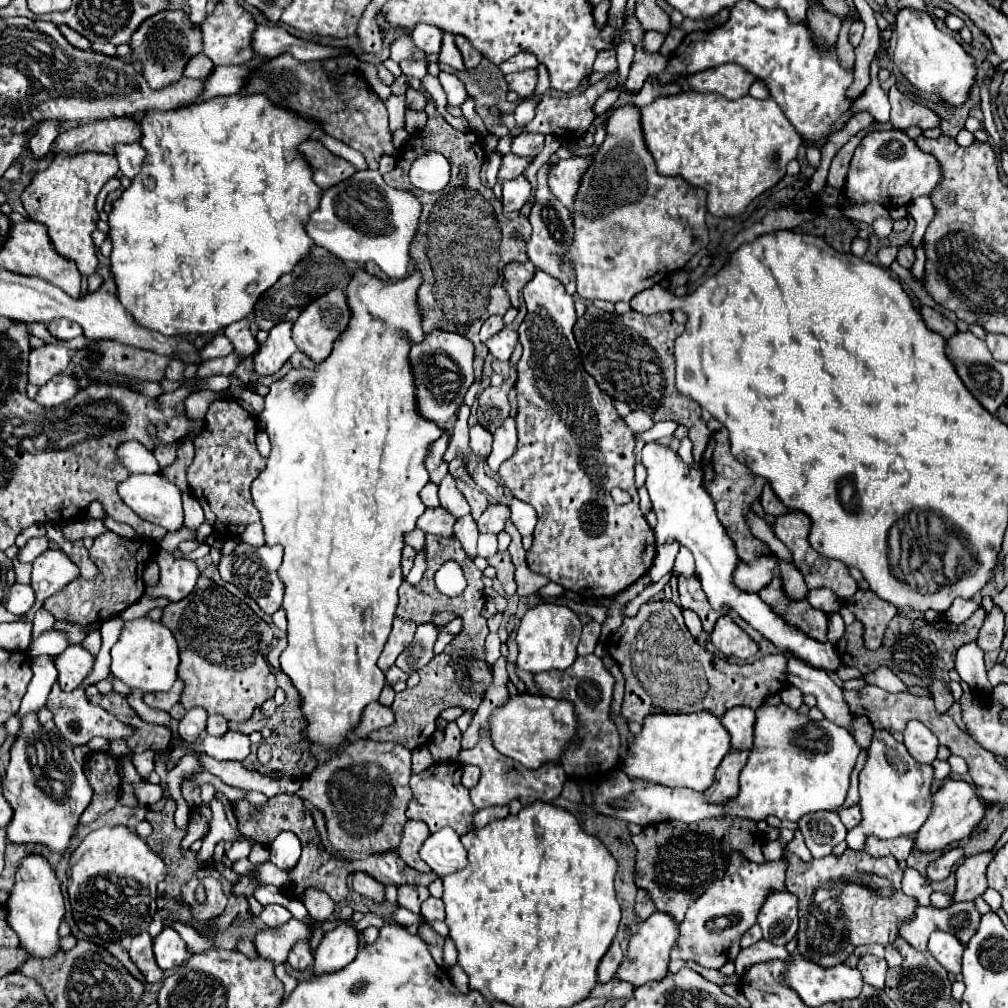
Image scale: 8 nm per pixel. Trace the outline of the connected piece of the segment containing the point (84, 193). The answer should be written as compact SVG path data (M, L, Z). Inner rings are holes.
M82 153L82 155L56 155L48 169L34 175L32 183L22 193L22 207L28 217L44 223L48 227L50 243L64 259L76 263L80 275L88 277L96 271L96 247L92 243L92 231L96 229L98 211L96 211L96 195L104 187L104 183L118 173L118 163L114 155L98 155L98 153Z

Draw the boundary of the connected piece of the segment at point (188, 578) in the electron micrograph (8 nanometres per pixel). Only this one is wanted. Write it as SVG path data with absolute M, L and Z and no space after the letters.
M156 547L154 561L160 567L160 581L156 587L146 589L146 597L150 599L166 597L168 601L180 601L194 589L200 577L200 571L194 561L176 559L172 553L160 547Z

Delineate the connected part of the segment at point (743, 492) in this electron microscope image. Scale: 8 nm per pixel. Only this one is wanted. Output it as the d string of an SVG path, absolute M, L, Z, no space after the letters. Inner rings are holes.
M720 429L720 431L712 433L712 437L708 441L708 447L702 455L700 467L702 467L702 473L704 473L704 487L706 487L708 495L714 499L716 515L718 515L720 523L726 527L728 537L734 541L738 557L744 559L744 561L752 561L760 555L770 553L768 547L748 531L748 525L746 525L746 515L752 511L752 503L760 497L762 485L766 481L762 477L754 475L746 465L742 465L740 461L734 459L734 455L730 453L730 439L728 439L726 429ZM746 475L748 475L748 481L746 481Z

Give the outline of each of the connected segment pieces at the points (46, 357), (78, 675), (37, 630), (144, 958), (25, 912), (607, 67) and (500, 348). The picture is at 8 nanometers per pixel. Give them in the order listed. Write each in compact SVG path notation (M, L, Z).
M42 345L30 351L28 357L28 383L42 387L54 375L64 373L70 363L70 351L62 345Z
M72 645L66 647L54 663L58 669L56 681L62 687L62 691L74 691L80 685L80 681L92 671L94 657L82 645Z
M40 607L40 609L36 611L36 617L34 617L34 633L32 633L32 637L38 637L42 631L52 629L54 621L56 621L56 619L54 619L44 607Z
M146 931L132 937L128 953L148 983L158 983L164 977L164 971L156 965L156 959L152 953L152 937Z
M28 855L20 861L16 871L16 881L8 897L8 923L18 933L20 945L38 959L52 957L58 951L58 925L64 917L64 897L58 879L42 855Z
M615 49L602 50L596 57L592 71L582 80L581 85L588 86L588 80L594 72L603 71L604 73L609 73L615 71L616 69L617 57Z
M504 327L502 331L498 331L492 339L488 339L484 345L488 347L488 353L500 361L508 361L512 351L514 351L514 345L518 341L518 333Z

